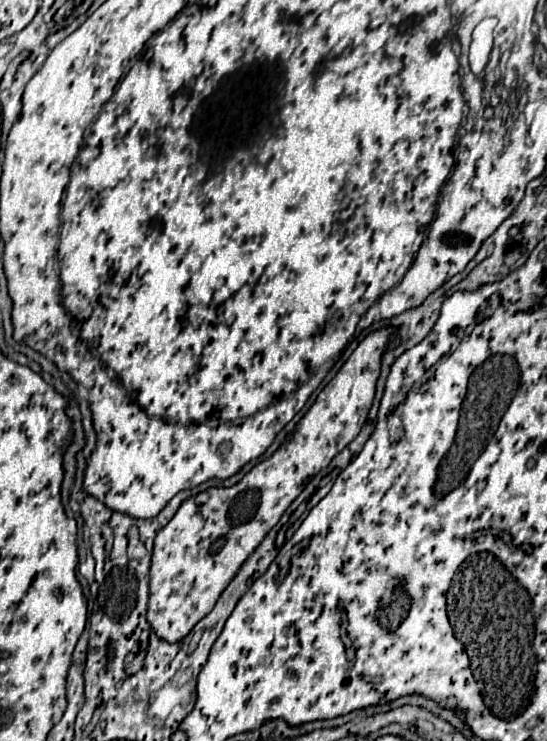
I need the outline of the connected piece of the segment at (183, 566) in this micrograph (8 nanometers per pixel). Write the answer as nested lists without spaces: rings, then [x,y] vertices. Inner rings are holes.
[[[392,325],[368,333],[352,351],[348,361],[342,365],[342,369],[338,371],[330,387],[324,387],[320,391],[314,405],[296,423],[294,431],[282,441],[278,451],[272,457],[260,461],[260,465],[254,465],[250,473],[246,473],[236,485],[228,489],[210,487],[208,491],[202,491],[200,495],[182,501],[172,521],[154,539],[154,551],[152,551],[150,601],[148,601],[146,619],[160,639],[166,639],[170,643],[184,639],[190,633],[190,629],[206,613],[212,611],[220,593],[232,581],[232,577],[236,575],[240,565],[248,559],[248,555],[260,545],[266,533],[278,523],[286,507],[300,495],[306,483],[320,469],[324,469],[334,459],[334,455],[338,455],[360,433],[360,427],[364,425],[374,399],[376,381],[380,377],[380,367],[382,367],[382,353],[386,353],[386,345],[390,345],[394,337],[398,337],[398,329],[394,329]]]

